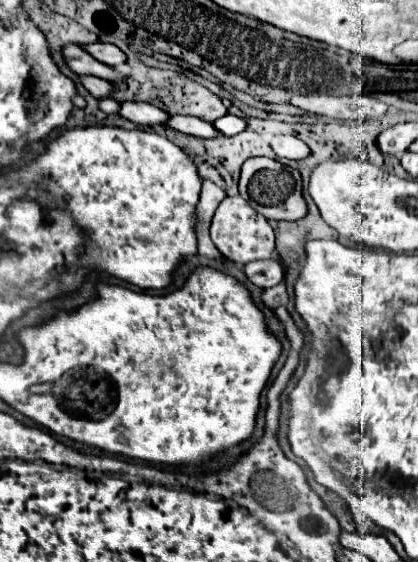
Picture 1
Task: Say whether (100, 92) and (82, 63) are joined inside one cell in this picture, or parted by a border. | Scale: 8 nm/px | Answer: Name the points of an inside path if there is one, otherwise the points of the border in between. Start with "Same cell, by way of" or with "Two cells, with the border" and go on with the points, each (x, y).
Two cells, with the border (81, 76), (96, 76), (97, 78), (102, 78), (103, 80), (114, 83)

